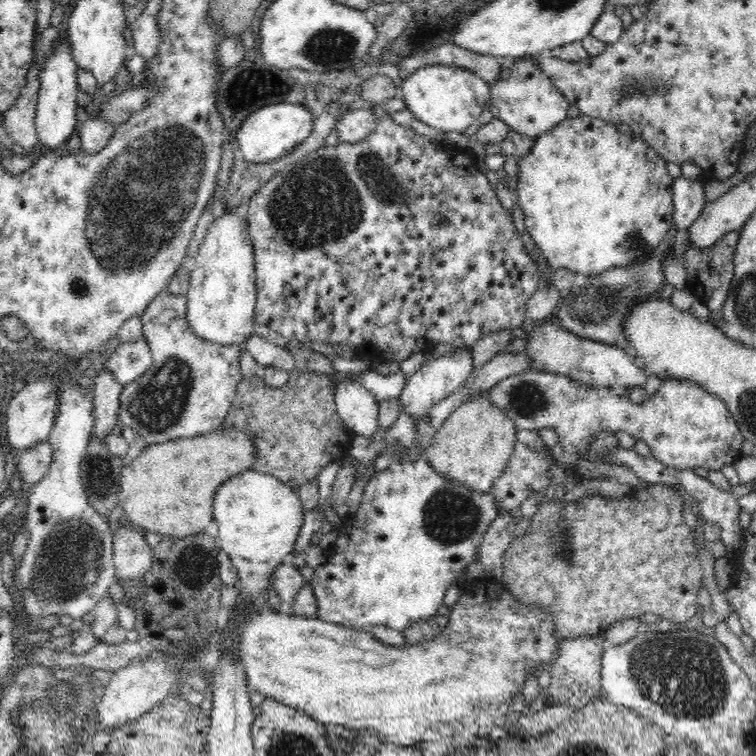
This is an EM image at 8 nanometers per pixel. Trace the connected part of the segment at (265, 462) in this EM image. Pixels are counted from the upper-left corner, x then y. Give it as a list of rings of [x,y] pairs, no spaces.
[[[296,368],[289,372],[288,382],[281,387],[268,386],[261,374],[250,378],[243,376],[231,409],[221,426],[226,429],[239,428],[251,437],[256,455],[255,463],[251,466],[252,470],[271,474],[278,480],[290,484],[292,488],[300,488],[308,482],[317,480],[318,474],[330,462],[343,462],[349,455],[354,433],[338,416],[334,400],[336,382],[336,376],[328,373],[301,371]]]

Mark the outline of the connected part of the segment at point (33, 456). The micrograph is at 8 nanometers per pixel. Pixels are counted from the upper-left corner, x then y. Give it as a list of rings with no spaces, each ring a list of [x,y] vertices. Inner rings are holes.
[[[42,441],[24,449],[18,458],[18,470],[24,481],[31,485],[44,478],[52,462],[52,445],[48,441]]]

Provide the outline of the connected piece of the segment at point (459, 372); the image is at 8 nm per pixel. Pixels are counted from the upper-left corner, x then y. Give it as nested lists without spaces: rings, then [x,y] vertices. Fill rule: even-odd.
[[[455,348],[449,355],[430,360],[418,372],[407,377],[405,387],[398,398],[401,410],[413,416],[414,419],[422,418],[432,408],[432,404],[456,394],[458,388],[468,380],[473,368],[472,353],[469,348]]]

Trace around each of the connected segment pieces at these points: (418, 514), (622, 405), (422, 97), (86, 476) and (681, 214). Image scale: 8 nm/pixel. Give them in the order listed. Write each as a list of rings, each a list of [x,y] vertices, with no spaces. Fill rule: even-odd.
[[[424,458],[413,463],[392,461],[386,470],[380,470],[365,480],[361,502],[353,515],[343,519],[337,539],[326,550],[325,563],[313,568],[309,584],[318,603],[317,617],[344,628],[356,628],[371,633],[372,626],[388,626],[403,632],[408,626],[430,616],[443,621],[440,606],[446,590],[462,576],[469,562],[478,558],[482,539],[499,516],[495,497],[478,493],[460,482],[444,478]]]
[[[526,371],[518,376],[510,376],[500,380],[487,391],[479,390],[473,398],[487,398],[491,403],[505,412],[512,420],[517,430],[537,430],[547,428],[555,430],[555,440],[550,443],[552,458],[559,466],[576,466],[580,456],[584,455],[592,439],[600,431],[612,431],[616,434],[624,430],[636,439],[644,440],[651,448],[651,455],[668,468],[683,470],[703,466],[706,470],[721,470],[723,466],[734,464],[742,452],[745,438],[742,436],[732,413],[714,394],[706,392],[693,380],[668,379],[662,382],[660,388],[642,404],[632,404],[626,395],[608,395],[599,397],[598,388],[590,387],[581,382],[575,382],[568,377],[560,377],[558,373]]]
[[[434,64],[416,69],[403,80],[399,91],[406,104],[405,108],[412,112],[416,120],[444,133],[453,130],[464,133],[468,126],[476,123],[482,111],[492,104],[491,87],[488,82],[469,70],[447,64]]]
[[[93,435],[89,438],[87,453],[80,461],[80,476],[90,504],[105,519],[117,505],[123,466],[122,458],[110,454],[105,442]]]
[[[683,176],[672,180],[672,200],[674,205],[674,228],[676,231],[688,229],[706,206],[704,179],[692,180]]]

